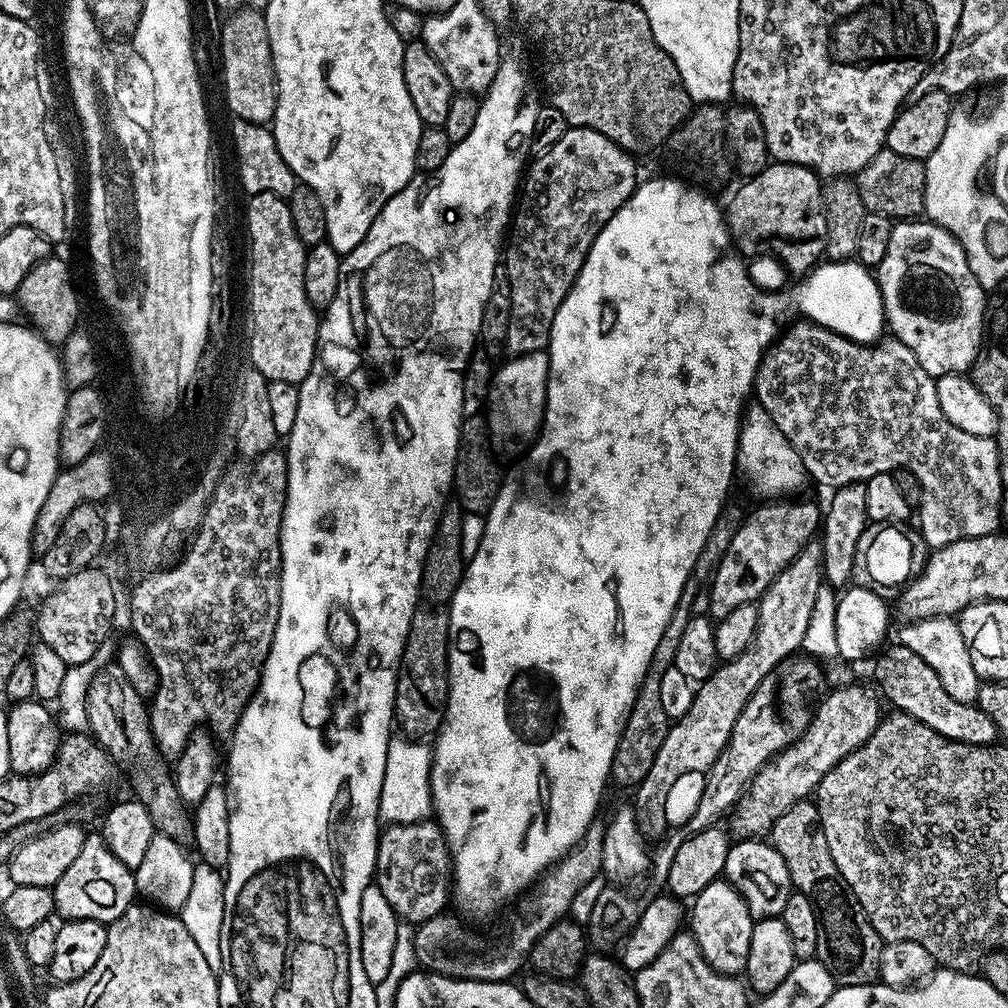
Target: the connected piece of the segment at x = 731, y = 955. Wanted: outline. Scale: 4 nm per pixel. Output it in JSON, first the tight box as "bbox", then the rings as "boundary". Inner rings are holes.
{"bbox":[690,878,753,977],"boundary":[[[718,878],[708,884],[691,901],[692,928],[690,935],[702,950],[704,961],[722,976],[739,977],[748,967],[750,954],[750,934],[753,918],[744,899],[727,880]]]}

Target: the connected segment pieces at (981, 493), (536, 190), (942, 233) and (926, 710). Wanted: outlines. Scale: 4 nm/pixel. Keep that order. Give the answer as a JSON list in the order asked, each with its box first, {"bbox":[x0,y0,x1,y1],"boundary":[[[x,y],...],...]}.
[{"bbox":[904,402,1002,550],"boundary":[[[910,402],[908,406],[904,406],[904,416],[906,420],[934,420],[928,424],[928,428],[910,428],[910,463],[906,465],[910,471],[918,478],[918,482],[924,487],[924,499],[918,505],[918,516],[920,512],[919,531],[924,537],[925,544],[929,549],[935,550],[953,544],[959,540],[969,540],[975,536],[991,536],[997,531],[996,523],[1002,520],[1000,515],[1000,454],[996,450],[995,439],[987,436],[975,436],[974,434],[966,434],[966,430],[958,430],[958,426],[954,426],[954,422],[950,422],[942,414],[942,406],[938,406],[938,402]]]},{"bbox":[502,127,638,354],"boundary":[[[569,127],[568,132],[562,134],[562,138],[558,138],[552,148],[537,155],[535,159],[533,164],[531,161],[527,165],[523,173],[514,227],[502,256],[503,271],[504,268],[508,271],[506,279],[510,286],[512,307],[506,348],[509,348],[509,353],[512,354],[542,352],[547,349],[554,314],[558,314],[558,306],[562,306],[566,294],[576,281],[576,275],[582,270],[584,259],[596,241],[596,233],[632,197],[638,187],[636,164],[632,161],[635,159],[610,138],[589,128]]]},{"bbox":[874,222,986,378],"boundary":[[[896,222],[892,225],[890,246],[886,258],[875,269],[874,275],[880,285],[880,297],[884,300],[884,315],[891,335],[934,378],[948,372],[967,373],[977,363],[981,355],[980,343],[986,340],[986,290],[974,278],[964,253],[956,237],[951,236],[939,224],[923,222]]]},{"bbox":[875,642,998,744],"boundary":[[[899,642],[890,644],[875,657],[875,659],[877,658],[877,686],[875,685],[875,687],[885,701],[888,699],[893,704],[891,706],[893,709],[918,718],[918,722],[930,726],[940,736],[945,736],[948,740],[958,740],[967,744],[991,744],[997,739],[998,733],[994,722],[979,706],[963,704],[950,698],[950,694],[946,694],[938,674],[934,674],[934,670],[930,670],[926,661],[918,658],[918,654],[914,654],[914,650],[910,650]]]}]

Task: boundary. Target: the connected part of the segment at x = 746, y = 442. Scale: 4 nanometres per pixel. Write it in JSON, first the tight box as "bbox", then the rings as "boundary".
{"bbox":[736,402,806,498],"boundary":[[[752,402],[752,405],[745,407],[742,412],[740,422],[740,437],[736,439],[736,466],[739,475],[744,475],[744,480],[757,492],[760,498],[784,498],[787,492],[796,492],[806,481],[806,473],[802,458],[798,458],[798,450],[790,446],[786,434],[774,426],[774,418],[766,414],[766,410],[758,402]]]}

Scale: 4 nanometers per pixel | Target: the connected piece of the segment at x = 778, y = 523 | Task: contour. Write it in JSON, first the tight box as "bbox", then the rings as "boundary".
{"bbox":[710,502,822,621],"boundary":[[[764,502],[761,508],[756,508],[744,520],[744,525],[732,536],[728,549],[722,552],[712,573],[710,589],[712,588],[711,615],[717,621],[726,618],[732,610],[743,604],[759,601],[766,589],[772,585],[779,572],[798,555],[800,551],[817,535],[822,524],[822,508],[816,504],[784,504],[788,502]]]}

